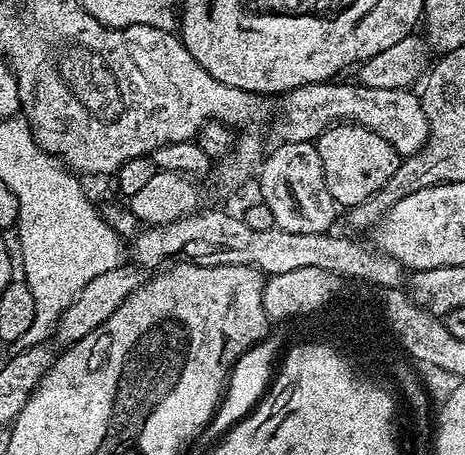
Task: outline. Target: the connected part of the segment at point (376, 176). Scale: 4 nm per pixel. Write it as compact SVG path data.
M334 124L315 139L319 160L323 160L323 180L327 180L327 192L337 201L338 207L348 208L363 204L367 196L379 192L391 176L395 176L399 156L383 136L375 136L362 126Z

